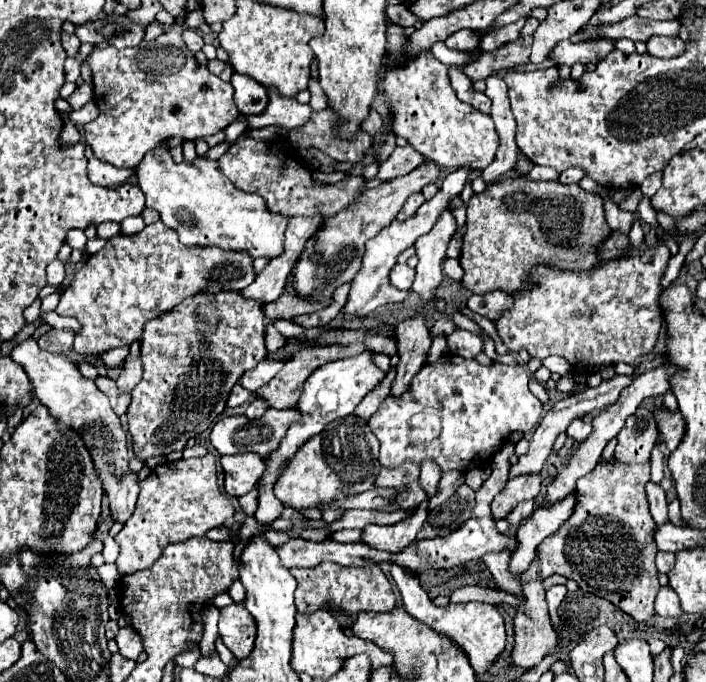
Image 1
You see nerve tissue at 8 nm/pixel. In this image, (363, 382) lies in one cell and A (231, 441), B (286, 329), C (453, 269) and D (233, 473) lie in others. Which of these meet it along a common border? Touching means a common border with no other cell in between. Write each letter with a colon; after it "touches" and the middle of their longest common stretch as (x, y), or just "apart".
A: touches (286, 432)
B: apart
C: apart
D: touches (263, 472)

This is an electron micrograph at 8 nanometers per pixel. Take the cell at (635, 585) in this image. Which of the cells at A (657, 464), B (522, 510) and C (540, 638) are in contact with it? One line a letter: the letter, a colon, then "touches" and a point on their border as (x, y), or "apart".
A: touches (649, 470)
B: apart
C: touches (531, 581)

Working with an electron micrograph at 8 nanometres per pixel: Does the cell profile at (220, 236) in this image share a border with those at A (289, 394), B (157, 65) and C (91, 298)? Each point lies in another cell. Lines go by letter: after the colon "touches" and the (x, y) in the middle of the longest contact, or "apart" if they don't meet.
A: apart
B: touches (146, 154)
C: touches (203, 245)

